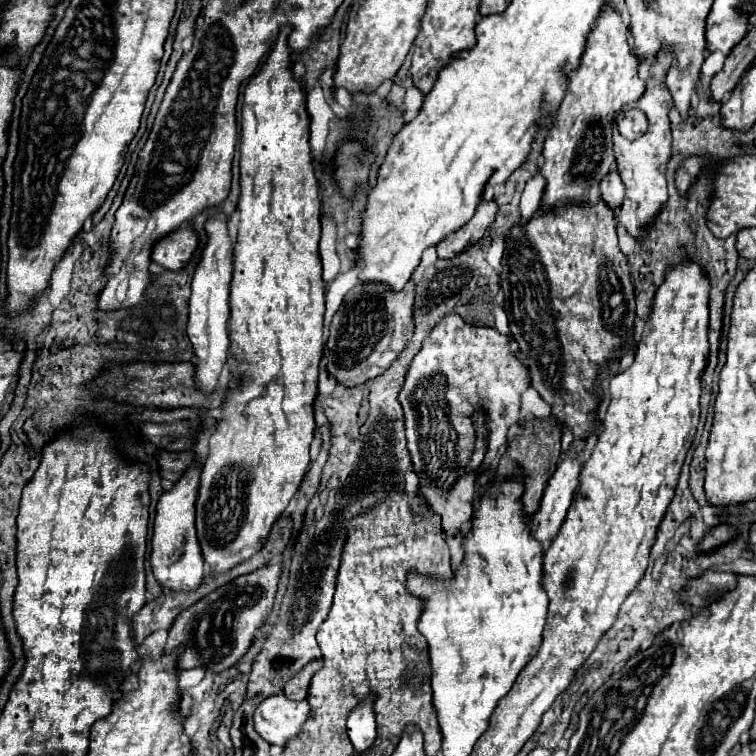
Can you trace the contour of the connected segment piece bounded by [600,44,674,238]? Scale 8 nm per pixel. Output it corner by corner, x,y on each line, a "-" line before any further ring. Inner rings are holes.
664,44
658,50
656,60
650,68
650,76
648,76
648,82
646,82
646,92
642,94
642,98
638,102
632,104
634,108
638,108
646,114
650,126
648,126
644,136
640,136
638,140
632,140
632,142
626,140
624,136
620,136
618,130
614,130
614,156
616,156
618,170
616,170
616,166
612,166
612,170
602,178
602,184
600,184
602,200
610,208
614,208
616,204
622,204
618,222
622,226
626,226
628,234
634,236
634,238
640,238
640,234
644,234
644,226
648,226
648,222
652,222
652,218
656,218
656,214
664,208
664,204
668,200
666,164
668,164
668,158
670,158
670,144
672,144
668,112
674,106
672,94
666,86
666,72
668,72
670,64
672,64
672,52
-
620,176
622,176
622,180
620,180
-
624,186
626,186
626,196
624,196

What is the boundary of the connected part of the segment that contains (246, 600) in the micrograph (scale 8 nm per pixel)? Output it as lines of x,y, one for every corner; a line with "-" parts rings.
280,564
264,566
252,574
236,578
226,586
220,586
218,590
206,594
200,602
196,602
196,606
182,610
168,632
168,642
164,648
166,652
172,652
180,644
186,646
184,654
178,660
178,668
188,670
200,666
216,672
236,664
246,654
256,630
264,624
266,616
272,610
280,572

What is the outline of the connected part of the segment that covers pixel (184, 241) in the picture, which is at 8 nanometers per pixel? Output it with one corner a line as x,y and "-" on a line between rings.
178,228
160,238
152,248
152,260
166,270
182,270
198,246
198,236
192,228

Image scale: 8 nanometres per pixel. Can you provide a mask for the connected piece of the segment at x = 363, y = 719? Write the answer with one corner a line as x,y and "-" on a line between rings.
366,698
358,706
354,706
352,714
348,716
348,736
356,752
366,752
376,740
376,712
374,712
374,698

